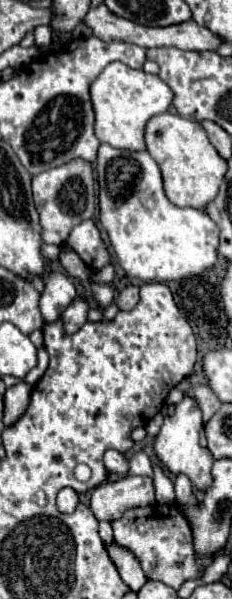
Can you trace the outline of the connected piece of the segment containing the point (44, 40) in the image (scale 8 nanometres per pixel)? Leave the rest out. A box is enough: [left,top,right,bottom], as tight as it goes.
[34,26,52,47]

